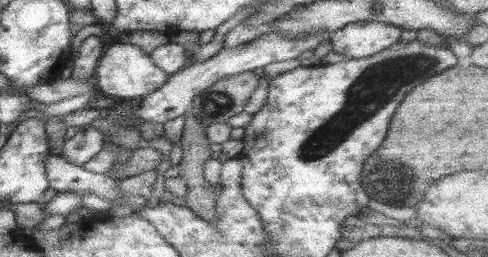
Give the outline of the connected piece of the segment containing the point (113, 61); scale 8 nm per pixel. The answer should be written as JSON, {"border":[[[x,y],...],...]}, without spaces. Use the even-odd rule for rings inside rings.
{"border":[[[117,43],[107,48],[95,69],[93,82],[98,92],[115,101],[141,101],[165,84],[169,76],[153,64],[144,51],[130,43]]]}

